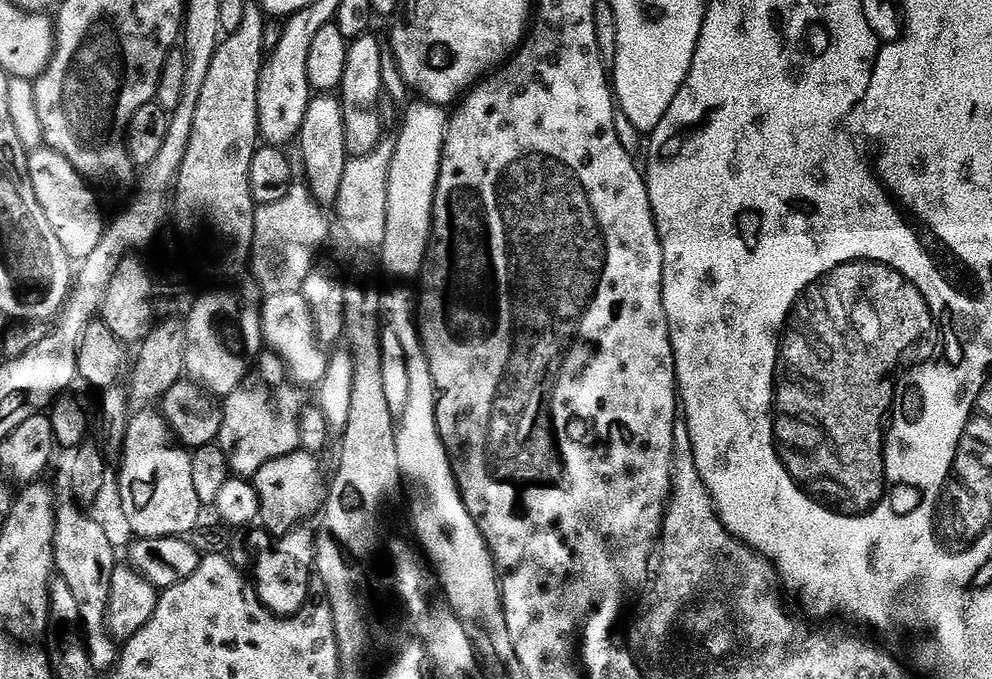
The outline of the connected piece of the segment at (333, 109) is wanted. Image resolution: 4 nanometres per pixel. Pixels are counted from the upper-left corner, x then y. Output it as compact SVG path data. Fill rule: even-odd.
M320 94L309 101L306 118L303 120L302 130L298 137L298 145L299 144L300 152L302 154L302 164L306 174L304 180L310 191L310 195L318 202L326 200L328 201L328 204L333 203L338 197L345 166L348 161L348 155L345 148L342 103L335 95Z

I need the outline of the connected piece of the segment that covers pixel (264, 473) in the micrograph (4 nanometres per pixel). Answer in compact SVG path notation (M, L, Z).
M297 450L266 462L266 466L256 471L254 483L260 503L259 523L264 524L265 530L275 538L283 538L299 529L303 520L310 519L312 515L315 517L323 509L326 476L324 480L324 472L316 460L319 459L313 453Z

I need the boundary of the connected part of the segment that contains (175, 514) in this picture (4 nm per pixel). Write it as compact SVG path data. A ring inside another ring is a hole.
M140 410L127 421L126 431L122 436L122 453L124 461L118 464L120 476L120 488L122 496L122 510L126 512L127 521L133 528L137 537L149 540L150 538L162 538L163 536L187 537L188 532L196 528L200 520L202 505L198 502L198 493L194 490L194 477L190 466L192 457L189 449L181 446L174 439L167 420L159 411Z

